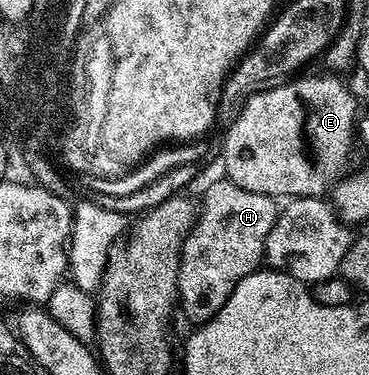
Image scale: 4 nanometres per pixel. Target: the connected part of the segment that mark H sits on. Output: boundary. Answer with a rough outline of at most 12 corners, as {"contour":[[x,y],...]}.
{"contour":[[206,187],[177,299],[210,320],[262,267],[274,197]]}

